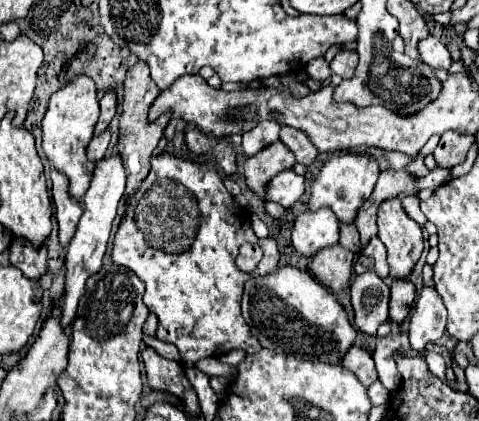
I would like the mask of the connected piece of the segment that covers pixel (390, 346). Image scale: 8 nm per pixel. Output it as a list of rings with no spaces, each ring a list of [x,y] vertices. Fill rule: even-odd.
[[[388,335],[384,339],[378,341],[376,351],[374,351],[374,361],[376,361],[376,369],[378,369],[378,377],[382,381],[382,385],[388,391],[394,391],[396,385],[400,383],[400,375],[396,369],[396,361],[394,361],[394,351],[396,349],[412,349],[408,343],[406,335]]]

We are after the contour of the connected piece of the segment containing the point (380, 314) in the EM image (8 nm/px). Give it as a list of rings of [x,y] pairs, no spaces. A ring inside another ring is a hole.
[[[366,271],[354,277],[350,285],[350,297],[354,307],[354,325],[368,335],[376,335],[376,329],[388,319],[388,283],[374,271]]]

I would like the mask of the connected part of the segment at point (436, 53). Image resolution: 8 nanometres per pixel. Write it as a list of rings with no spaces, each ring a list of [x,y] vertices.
[[[432,35],[428,39],[424,39],[424,41],[418,43],[418,51],[422,55],[422,61],[428,63],[432,69],[444,69],[444,71],[448,71],[450,65],[452,65],[450,51],[446,49],[446,45],[440,39],[436,39]]]

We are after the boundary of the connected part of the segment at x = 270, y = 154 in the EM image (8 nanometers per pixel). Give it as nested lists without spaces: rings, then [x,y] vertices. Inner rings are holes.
[[[282,141],[270,143],[256,155],[248,157],[244,163],[244,175],[246,175],[246,185],[250,191],[256,193],[256,197],[266,203],[266,187],[270,179],[286,169],[292,169],[296,163],[296,157],[292,151]]]

